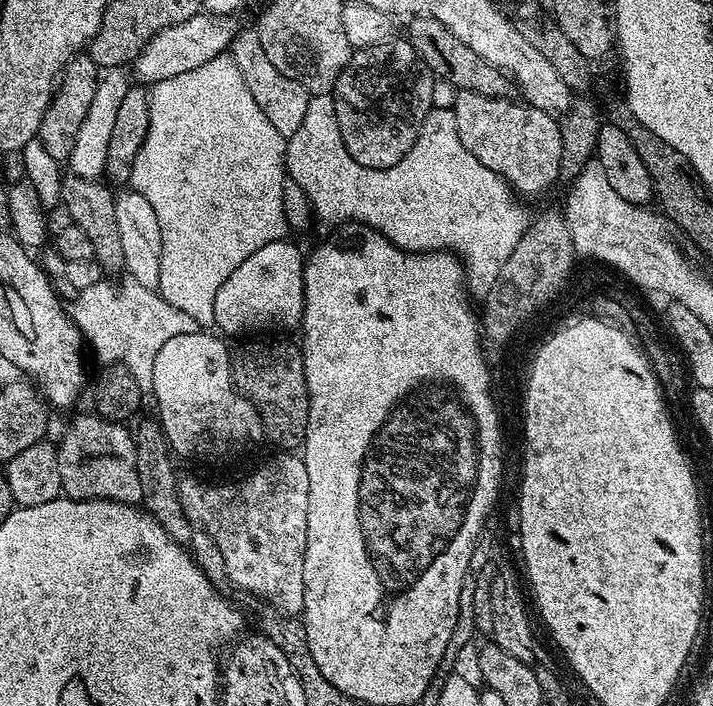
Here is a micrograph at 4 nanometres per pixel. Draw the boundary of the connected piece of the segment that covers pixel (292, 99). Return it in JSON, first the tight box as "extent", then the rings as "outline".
{"extent":[230,29,312,137],"outline":[[[241,29],[232,42],[230,54],[242,70],[243,77],[246,78],[247,88],[251,90],[260,108],[270,118],[271,125],[284,137],[292,136],[293,132],[298,130],[303,115],[306,114],[309,98],[312,94],[306,90],[300,80],[286,77],[266,58],[259,29]]]}

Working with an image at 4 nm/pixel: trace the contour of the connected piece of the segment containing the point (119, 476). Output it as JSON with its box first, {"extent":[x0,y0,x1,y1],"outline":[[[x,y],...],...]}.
{"extent":[56,416,142,505],"outline":[[[76,416],[64,441],[59,441],[56,453],[58,454],[58,474],[63,495],[70,500],[113,500],[119,504],[139,505],[142,501],[142,486],[138,479],[138,454],[136,442],[131,431],[128,432],[123,423],[115,420],[104,420],[101,416]]]}

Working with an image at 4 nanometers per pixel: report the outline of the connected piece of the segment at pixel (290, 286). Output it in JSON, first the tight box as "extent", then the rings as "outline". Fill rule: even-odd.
{"extent":[213,240,305,335],"outline":[[[284,240],[262,246],[218,288],[214,298],[213,325],[218,326],[223,335],[299,325],[304,312],[305,259],[303,251],[294,246],[284,250],[284,246]]]}

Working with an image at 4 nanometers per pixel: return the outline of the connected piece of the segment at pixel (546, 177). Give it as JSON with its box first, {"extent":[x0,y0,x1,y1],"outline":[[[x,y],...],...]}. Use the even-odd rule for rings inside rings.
{"extent":[451,94,561,193],"outline":[[[479,94],[457,95],[451,110],[462,146],[466,146],[482,166],[501,176],[509,188],[517,193],[540,192],[560,180],[561,125],[553,113],[532,108],[525,102],[515,104],[512,98]]]}

